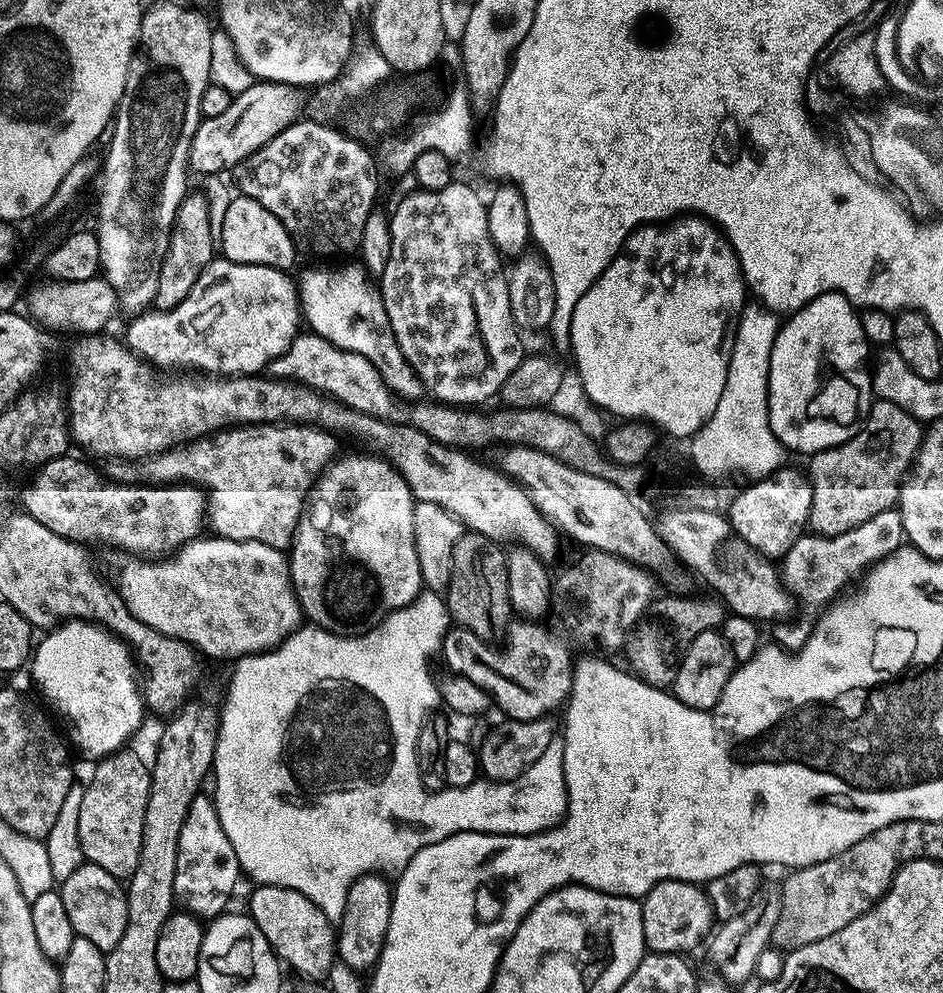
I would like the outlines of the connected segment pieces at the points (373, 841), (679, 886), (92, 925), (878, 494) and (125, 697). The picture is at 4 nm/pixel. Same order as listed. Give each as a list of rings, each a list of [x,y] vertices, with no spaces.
[[[431,590],[421,591],[405,608],[388,615],[381,624],[360,636],[336,636],[327,628],[315,626],[297,627],[296,631],[267,652],[258,652],[251,656],[242,656],[235,661],[232,681],[228,684],[228,697],[224,700],[223,710],[218,716],[216,733],[216,749],[210,769],[216,775],[216,792],[214,803],[218,822],[222,822],[222,830],[226,830],[226,838],[230,838],[230,846],[234,846],[234,854],[238,854],[240,871],[256,884],[282,886],[290,890],[298,890],[326,918],[338,922],[346,906],[346,894],[350,886],[360,876],[369,874],[399,874],[406,870],[410,858],[418,854],[426,846],[434,842],[442,842],[442,838],[450,838],[456,832],[497,832],[503,836],[533,836],[536,832],[547,832],[555,828],[564,819],[568,811],[568,791],[564,785],[564,737],[557,734],[546,747],[546,752],[533,765],[514,780],[497,780],[489,782],[478,778],[465,788],[445,786],[439,792],[429,792],[421,780],[420,757],[417,756],[418,741],[426,728],[426,717],[433,711],[432,707],[440,704],[440,689],[437,681],[428,673],[428,655],[436,652],[450,629],[450,617],[445,597]]]
[[[664,880],[642,898],[642,926],[648,952],[688,954],[691,948],[705,943],[714,928],[712,902],[699,883],[687,880]]]
[[[80,862],[80,865],[65,878],[64,885],[59,885],[58,891],[62,898],[62,906],[66,906],[66,915],[70,917],[73,933],[94,942],[94,946],[98,946],[98,950],[102,953],[113,952],[118,946],[119,940],[122,939],[122,934],[126,934],[128,897],[125,885],[117,877],[111,876],[106,870],[102,870],[102,866],[91,862]]]
[[[877,399],[860,431],[846,442],[815,453],[806,467],[812,484],[812,501],[807,527],[817,536],[836,536],[854,530],[862,522],[888,509],[895,509],[900,485],[912,467],[925,429],[902,406]]]
[[[69,620],[61,623],[59,626],[51,629],[45,636],[48,637],[46,637],[41,644],[39,641],[39,643],[35,645],[34,651],[30,657],[30,669],[32,668],[32,676],[36,679],[37,686],[44,691],[45,698],[53,700],[53,702],[56,703],[57,710],[72,723],[73,741],[71,740],[71,743],[73,745],[76,743],[86,755],[96,756],[95,758],[103,758],[123,749],[125,745],[131,741],[135,731],[138,730],[140,723],[146,717],[146,705],[142,699],[141,689],[138,687],[138,678],[134,673],[134,662],[128,646],[124,644],[119,637],[112,635],[107,628],[101,628],[100,625],[91,623],[87,620]]]

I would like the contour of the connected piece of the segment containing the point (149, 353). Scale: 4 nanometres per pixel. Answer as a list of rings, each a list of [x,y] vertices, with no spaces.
[[[213,258],[202,270],[198,282],[194,282],[194,290],[190,290],[178,306],[169,312],[144,310],[133,315],[126,343],[137,356],[162,370],[169,369],[166,367],[170,364],[181,364],[184,370],[199,370],[224,378],[263,373],[292,345],[302,328],[297,285],[288,275],[287,271],[270,266],[235,264],[223,258]]]

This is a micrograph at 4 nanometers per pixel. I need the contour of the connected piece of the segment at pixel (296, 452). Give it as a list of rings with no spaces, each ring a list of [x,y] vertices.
[[[246,424],[233,426],[163,453],[164,472],[172,482],[189,482],[206,493],[206,520],[211,531],[228,540],[253,540],[281,550],[291,545],[308,493],[333,463],[337,437],[323,428],[303,424]]]

